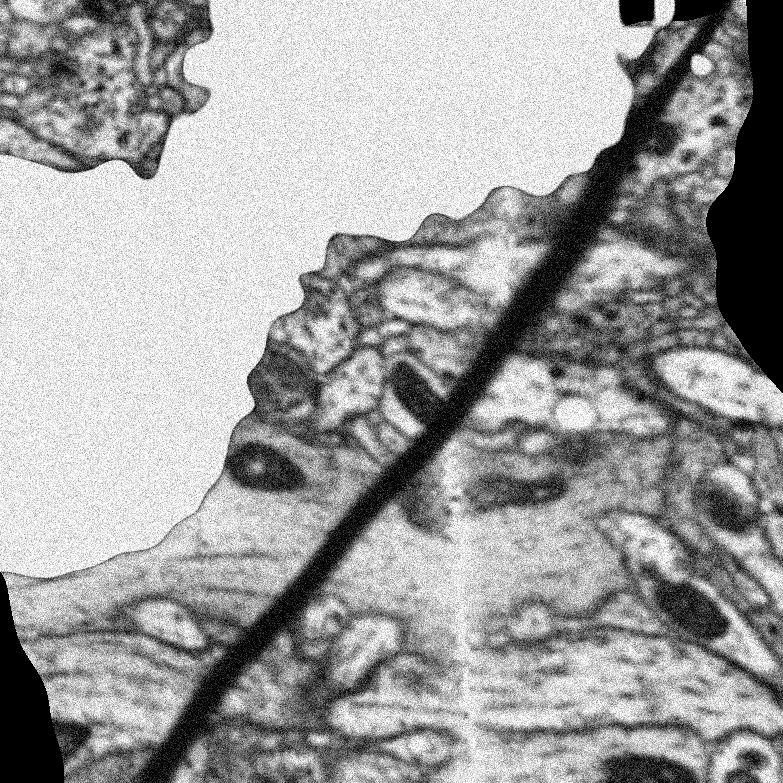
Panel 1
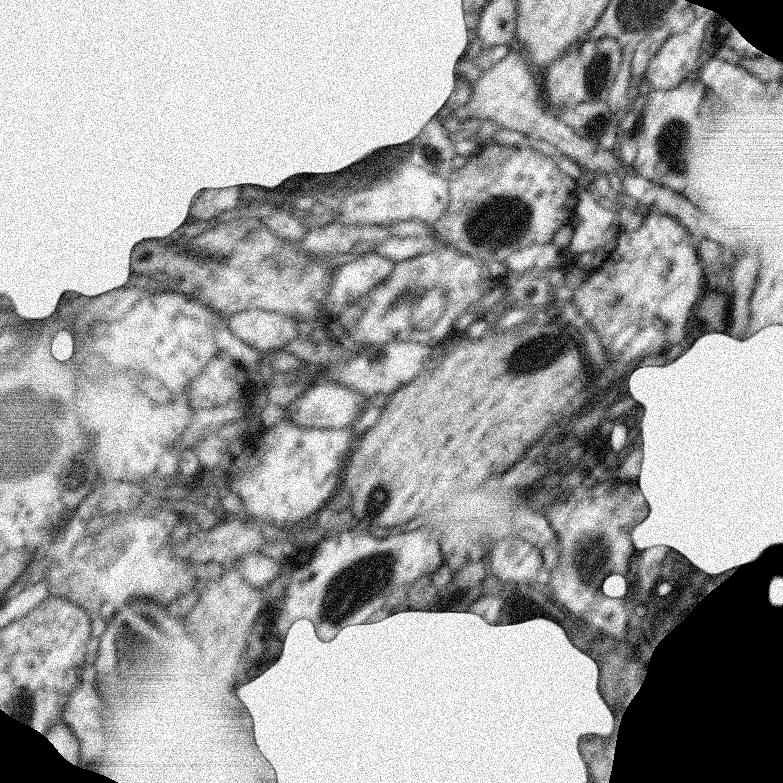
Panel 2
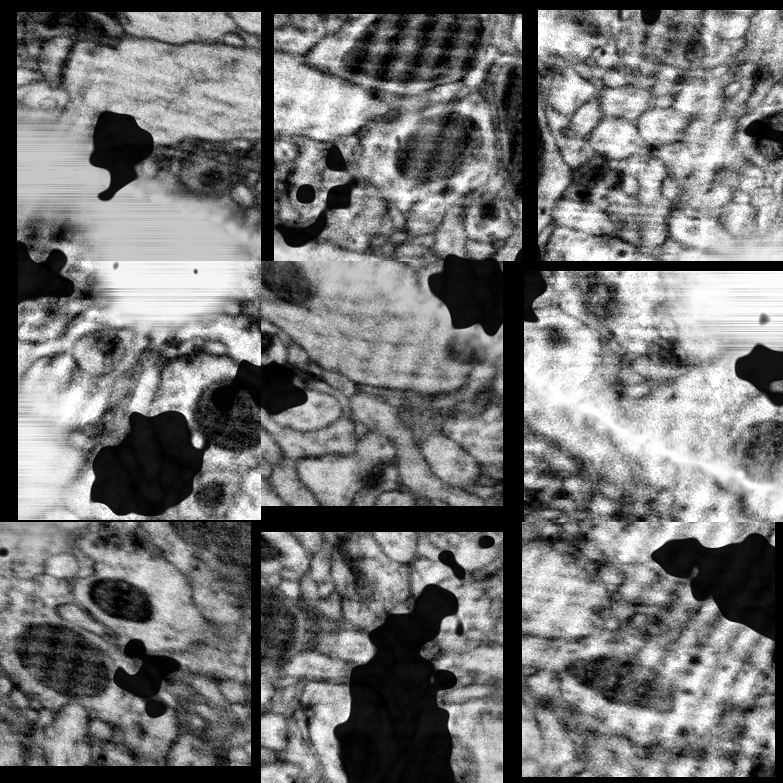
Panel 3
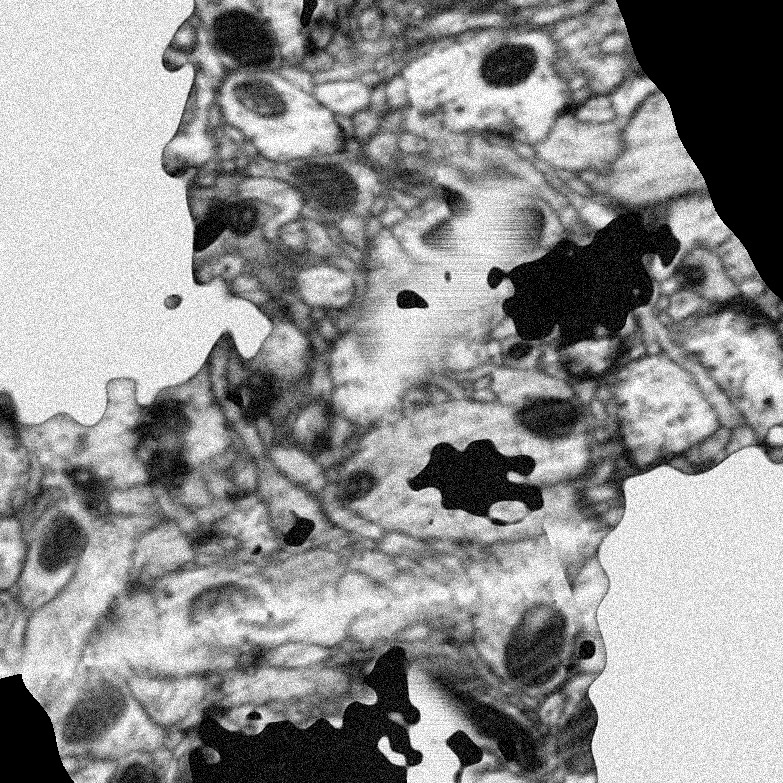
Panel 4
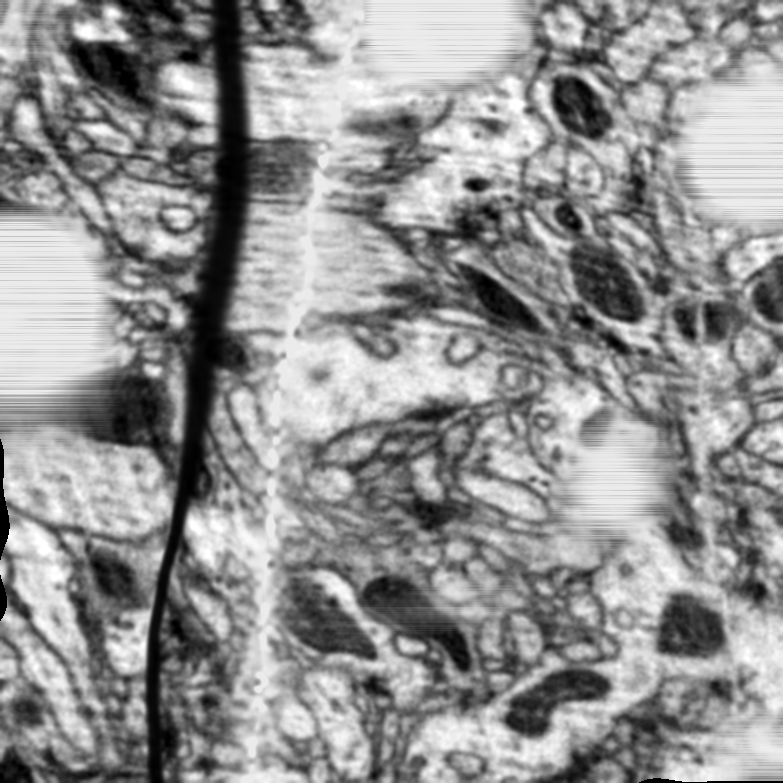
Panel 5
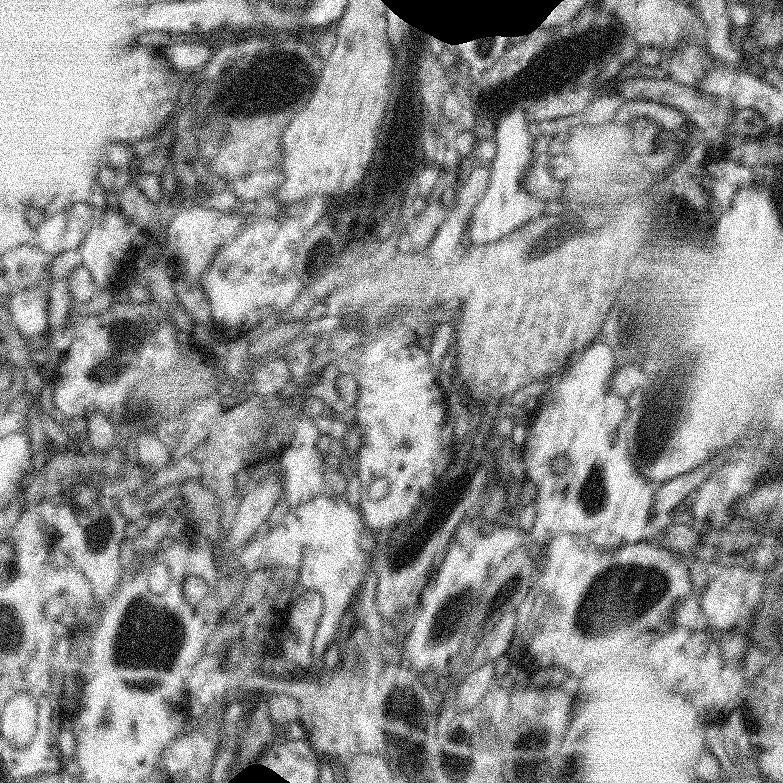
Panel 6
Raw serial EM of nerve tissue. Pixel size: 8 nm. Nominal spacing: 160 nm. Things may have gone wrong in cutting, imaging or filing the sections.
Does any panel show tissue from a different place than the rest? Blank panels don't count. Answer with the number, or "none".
1

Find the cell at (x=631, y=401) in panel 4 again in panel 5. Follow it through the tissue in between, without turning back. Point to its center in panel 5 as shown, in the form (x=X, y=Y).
(x=131, y=201)

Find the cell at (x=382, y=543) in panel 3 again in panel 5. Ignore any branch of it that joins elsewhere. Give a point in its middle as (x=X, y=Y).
(x=336, y=485)

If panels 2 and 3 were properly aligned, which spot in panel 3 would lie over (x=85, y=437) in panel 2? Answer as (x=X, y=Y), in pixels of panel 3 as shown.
(x=603, y=621)

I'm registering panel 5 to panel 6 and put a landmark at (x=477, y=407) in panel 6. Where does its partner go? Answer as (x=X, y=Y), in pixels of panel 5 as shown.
(x=405, y=283)

